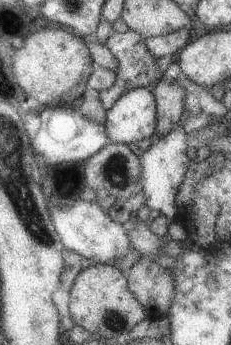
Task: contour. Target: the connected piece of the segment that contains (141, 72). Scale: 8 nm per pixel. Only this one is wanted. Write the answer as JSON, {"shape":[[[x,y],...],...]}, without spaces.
{"shape":[[[128,29],[126,32],[111,31],[110,35],[103,42],[107,54],[116,59],[118,64],[115,70],[115,83],[110,88],[98,92],[98,100],[105,111],[107,111],[114,104],[114,101],[120,98],[125,92],[135,89],[136,87],[152,87],[162,79],[163,72],[160,72],[156,67],[156,59],[146,48],[144,41],[145,39],[137,32]]]}

